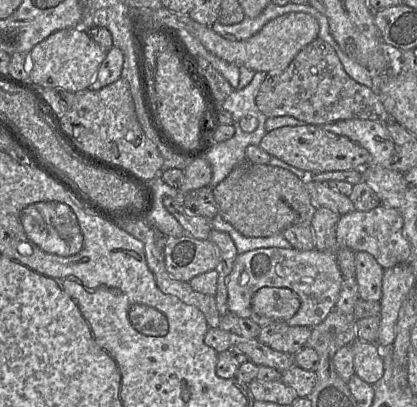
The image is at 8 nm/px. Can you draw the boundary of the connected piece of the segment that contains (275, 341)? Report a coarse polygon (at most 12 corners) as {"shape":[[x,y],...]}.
{"shape":[[284,322],[261,327],[256,339],[294,356],[307,345],[312,328]]}

